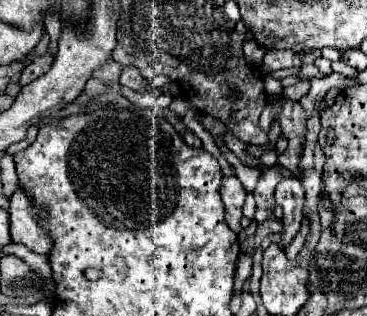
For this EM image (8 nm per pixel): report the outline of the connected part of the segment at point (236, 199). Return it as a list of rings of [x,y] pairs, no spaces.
[[[223,177],[221,183],[221,197],[225,203],[225,217],[227,217],[227,225],[239,233],[241,227],[241,217],[243,217],[243,203],[245,203],[245,189],[239,183],[237,177]]]

